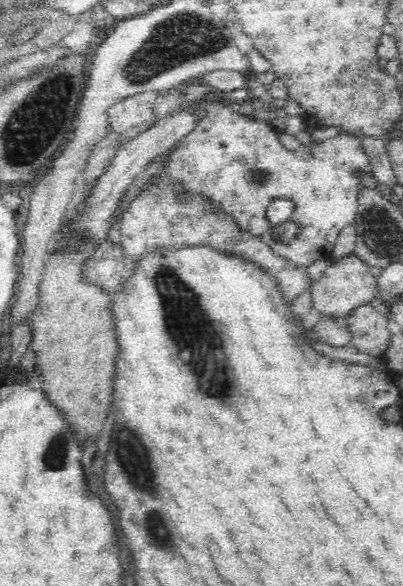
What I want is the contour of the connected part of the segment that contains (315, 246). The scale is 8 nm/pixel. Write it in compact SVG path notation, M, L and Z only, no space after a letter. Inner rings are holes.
M228 100L192 103L190 109L196 109L202 118L194 132L182 138L170 150L166 167L161 170L162 175L168 176L169 180L178 181L182 189L188 190L190 194L201 193L218 207L226 208L230 215L234 215L234 221L240 227L262 235L274 252L289 258L297 266L307 268L316 261L331 260L333 246L340 231L350 224L353 225L357 219L361 192L365 188L362 176L372 174L374 168L372 158L364 152L359 138L349 133L340 133L324 142L302 144L296 150L286 150L280 144L281 128L278 124L270 125L255 118L246 118ZM276 198L286 198L294 202L294 212L289 220L297 226L297 231L289 243L274 237L272 224L266 214L268 206Z

